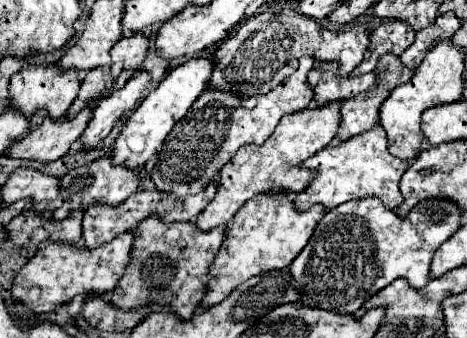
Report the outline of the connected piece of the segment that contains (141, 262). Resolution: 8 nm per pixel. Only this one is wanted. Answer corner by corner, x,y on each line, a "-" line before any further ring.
150,216
142,220
134,236
134,252
130,252
130,264
122,280
112,290
110,302
122,310
134,310
140,306
174,308
182,320
188,320
198,302
202,300
210,282
208,268
224,242
224,226
210,232
200,232
192,222
164,224
160,218

